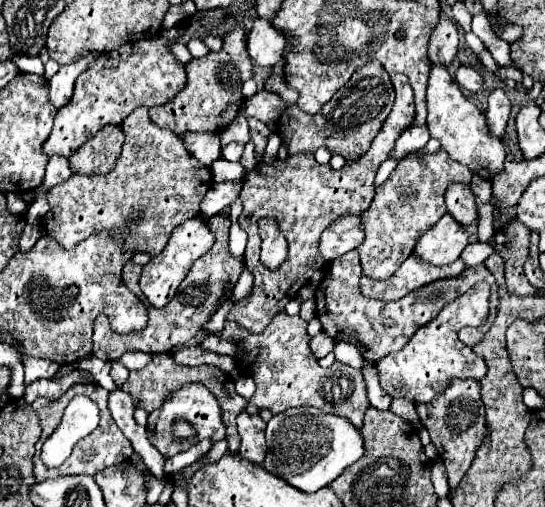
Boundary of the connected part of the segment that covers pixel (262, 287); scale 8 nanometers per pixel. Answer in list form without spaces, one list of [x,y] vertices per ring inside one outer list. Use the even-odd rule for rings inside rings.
[[[393,75],[391,81],[395,89],[393,109],[387,121],[383,123],[379,135],[373,139],[373,145],[369,147],[369,153],[365,153],[365,157],[345,163],[345,167],[337,171],[329,165],[319,165],[313,155],[297,155],[287,157],[285,161],[277,159],[271,165],[259,163],[251,173],[245,175],[243,191],[239,195],[243,201],[239,225],[243,231],[247,231],[245,267],[253,273],[255,287],[247,299],[243,299],[241,303],[237,303],[237,307],[231,309],[231,313],[227,315],[229,321],[239,323],[249,333],[263,333],[273,315],[283,311],[287,301],[297,297],[297,291],[311,279],[313,271],[323,269],[327,265],[327,261],[323,261],[317,253],[317,245],[321,233],[331,225],[331,221],[337,221],[343,215],[361,215],[369,207],[375,195],[373,179],[379,165],[387,159],[395,145],[395,139],[411,125],[415,117],[413,89],[409,85],[409,79],[405,75]],[[263,217],[273,217],[289,243],[287,259],[275,271],[265,269],[260,263],[258,221]]]

